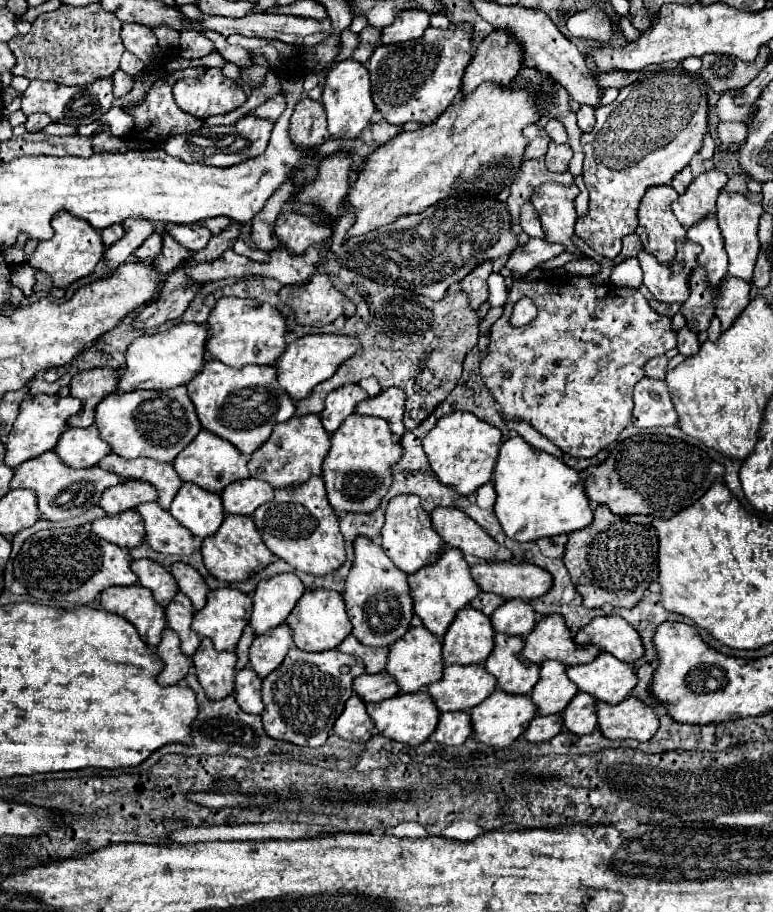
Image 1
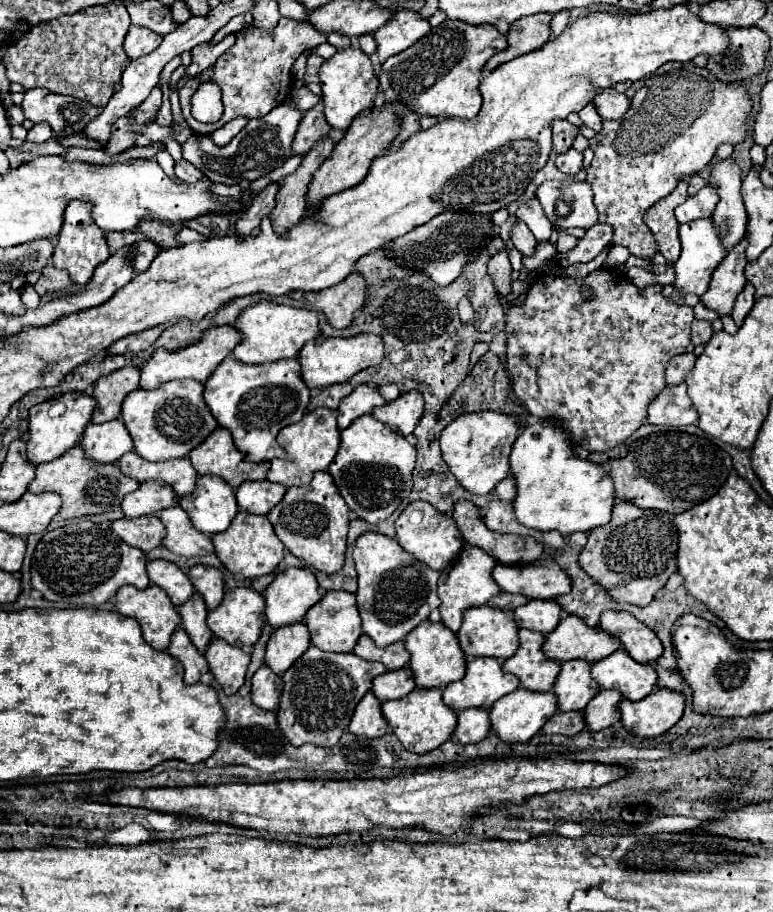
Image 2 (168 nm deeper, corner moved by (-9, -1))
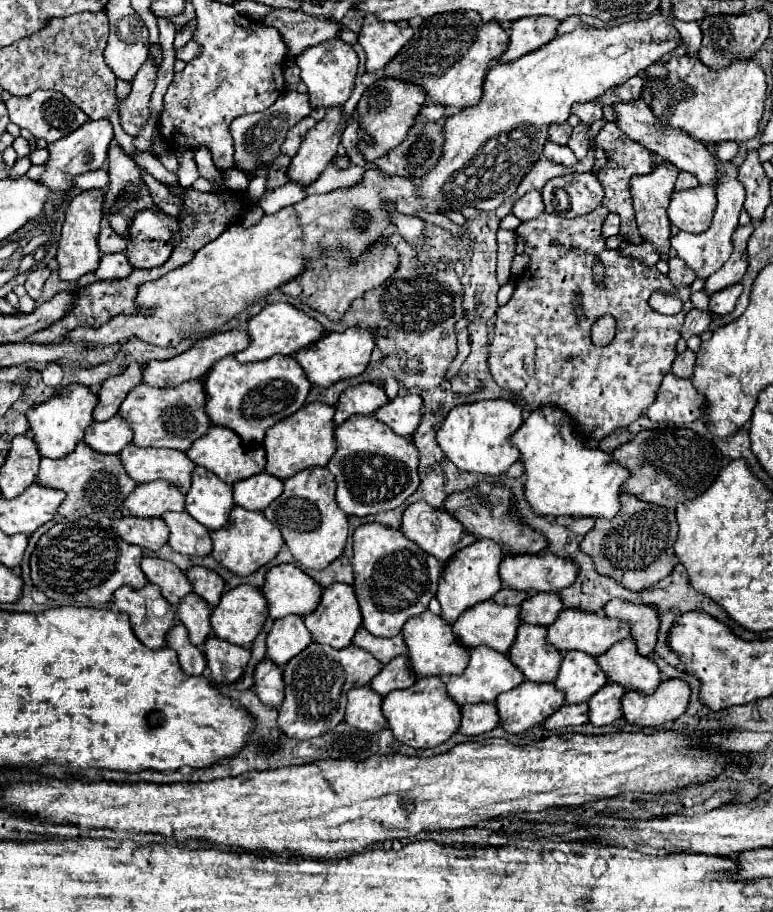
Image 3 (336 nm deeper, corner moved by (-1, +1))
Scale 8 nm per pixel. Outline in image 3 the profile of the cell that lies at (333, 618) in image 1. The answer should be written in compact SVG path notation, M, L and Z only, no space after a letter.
M332 584L322 592L320 606L304 618L318 644L346 648L352 644L356 628L362 624L362 614L354 588L348 584Z

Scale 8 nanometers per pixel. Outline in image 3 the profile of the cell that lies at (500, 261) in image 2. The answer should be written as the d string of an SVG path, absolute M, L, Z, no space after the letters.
M500 228L498 230L498 282L500 284L508 282L514 256L516 256L516 234Z

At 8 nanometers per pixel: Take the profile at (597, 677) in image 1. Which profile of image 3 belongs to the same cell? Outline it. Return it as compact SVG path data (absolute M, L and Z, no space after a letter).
M632 638L614 644L608 652L598 656L598 664L610 682L616 682L626 690L652 694L662 682L658 664L652 658L640 656Z

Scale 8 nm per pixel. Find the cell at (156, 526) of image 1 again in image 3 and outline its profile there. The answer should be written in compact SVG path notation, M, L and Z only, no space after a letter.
M166 512L162 520L170 528L170 540L168 544L188 556L208 556L212 552L212 540L210 530L204 528L200 522L190 518L186 512Z

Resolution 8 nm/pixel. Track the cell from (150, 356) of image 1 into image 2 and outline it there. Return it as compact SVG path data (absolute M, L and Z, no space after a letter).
M214 326L204 330L204 338L200 342L194 342L192 346L184 346L184 350L164 350L156 348L152 358L144 362L140 368L140 388L142 390L154 390L170 380L184 380L192 378L198 382L206 382L208 376L214 372L214 368L232 352L232 348L242 340L242 334L234 326Z

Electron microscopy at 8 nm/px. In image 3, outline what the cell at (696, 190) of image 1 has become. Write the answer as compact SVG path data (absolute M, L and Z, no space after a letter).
M700 184L696 188L678 190L672 194L668 206L668 218L680 230L700 234L710 226L714 208L716 208L714 186Z

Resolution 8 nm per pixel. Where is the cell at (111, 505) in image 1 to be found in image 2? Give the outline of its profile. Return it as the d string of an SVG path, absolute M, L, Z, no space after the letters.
M150 480L150 482L142 482L136 492L124 496L120 508L126 518L136 518L146 514L156 514L174 504L176 504L176 496L172 492L172 486Z

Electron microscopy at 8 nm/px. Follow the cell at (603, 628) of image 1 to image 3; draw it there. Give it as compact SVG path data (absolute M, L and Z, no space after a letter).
M610 600L604 606L606 616L624 620L632 628L632 638L636 640L638 652L642 656L650 656L656 646L656 634L660 626L658 612L652 610L652 604L632 604L628 600Z

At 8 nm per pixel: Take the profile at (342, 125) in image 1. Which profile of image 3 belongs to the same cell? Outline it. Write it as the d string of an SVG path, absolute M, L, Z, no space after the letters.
M332 38L326 42L320 42L308 50L304 50L298 58L296 64L300 68L300 78L308 86L308 94L312 100L312 106L316 110L332 108L332 106L342 106L354 88L354 78L356 78L356 68L358 68L358 56L352 50L350 44L342 42L340 38Z

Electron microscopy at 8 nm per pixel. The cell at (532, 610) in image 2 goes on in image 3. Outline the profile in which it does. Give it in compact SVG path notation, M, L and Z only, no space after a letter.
M540 592L540 594L532 594L528 600L524 600L522 604L522 622L528 624L538 624L538 626L550 626L560 610L562 610L562 600L558 594L550 594L550 592Z

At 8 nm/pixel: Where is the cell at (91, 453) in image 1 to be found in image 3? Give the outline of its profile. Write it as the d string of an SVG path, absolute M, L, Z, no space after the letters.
M120 416L110 418L108 422L92 422L86 430L84 442L102 454L118 454L124 446L132 442L132 428Z

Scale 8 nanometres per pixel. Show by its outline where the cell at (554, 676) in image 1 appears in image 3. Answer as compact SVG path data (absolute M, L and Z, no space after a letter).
M584 652L564 654L556 686L566 694L568 704L588 702L590 696L598 692L606 682L608 678L594 656L588 656Z

